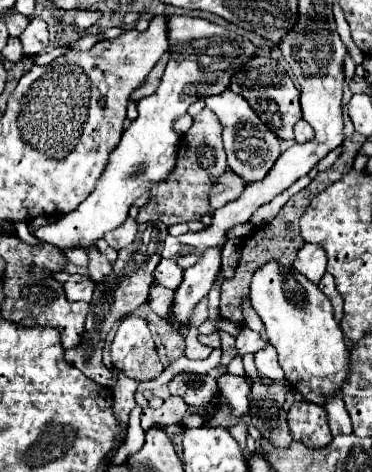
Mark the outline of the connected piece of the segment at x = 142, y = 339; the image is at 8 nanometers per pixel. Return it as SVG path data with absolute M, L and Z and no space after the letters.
M128 317L120 323L110 345L110 357L118 371L138 383L152 381L164 371L148 325L140 317Z

